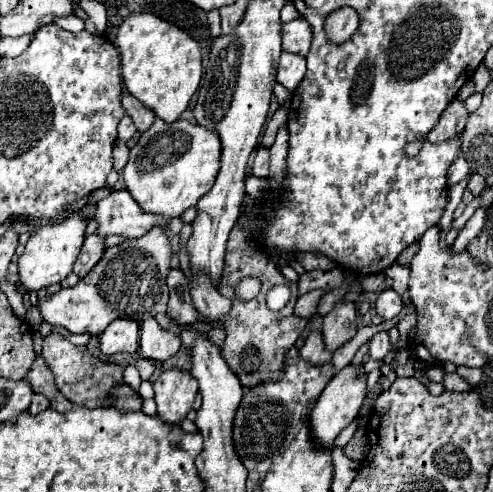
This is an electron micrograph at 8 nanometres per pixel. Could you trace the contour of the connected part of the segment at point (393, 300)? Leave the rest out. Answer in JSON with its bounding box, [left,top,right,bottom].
[376,290,404,322]

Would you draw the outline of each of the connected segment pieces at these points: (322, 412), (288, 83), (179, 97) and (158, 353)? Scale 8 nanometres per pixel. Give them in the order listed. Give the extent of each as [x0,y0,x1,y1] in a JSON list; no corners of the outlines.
[[308,366,366,448],[278,52,306,92],[116,14,202,122],[140,320,180,362]]

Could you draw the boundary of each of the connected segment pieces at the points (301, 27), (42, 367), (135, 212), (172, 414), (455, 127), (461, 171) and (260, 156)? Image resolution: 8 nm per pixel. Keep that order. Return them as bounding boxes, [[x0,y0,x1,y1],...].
[[282,16,312,54],[26,356,74,412],[94,190,168,238],[154,370,198,424],[428,100,468,144],[448,152,470,186],[252,144,270,178]]

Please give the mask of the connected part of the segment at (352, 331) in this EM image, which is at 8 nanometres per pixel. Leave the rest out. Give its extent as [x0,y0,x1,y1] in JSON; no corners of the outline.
[324,300,356,352]

